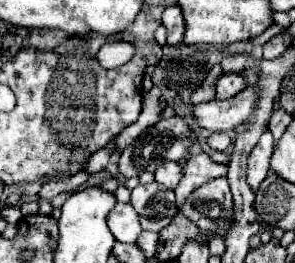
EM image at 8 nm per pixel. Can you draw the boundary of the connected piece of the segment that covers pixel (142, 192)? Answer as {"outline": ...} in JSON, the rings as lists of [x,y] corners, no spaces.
{"outline":[[[155,182],[133,188],[129,202],[139,216],[143,230],[159,232],[165,226],[169,226],[173,216],[177,214],[173,190],[165,190],[161,184]]]}

